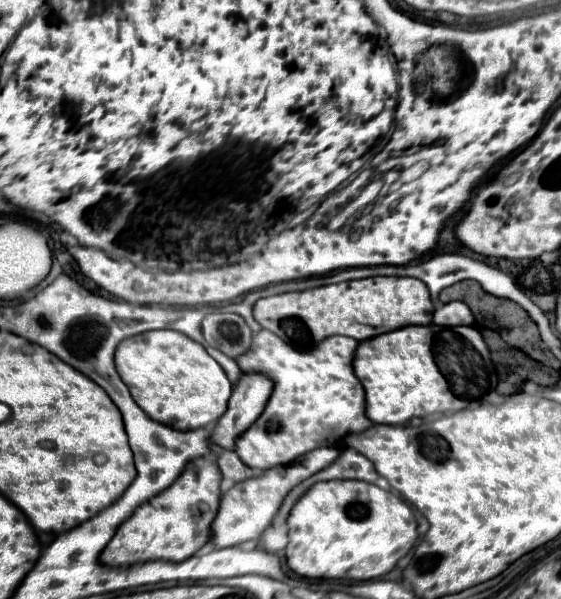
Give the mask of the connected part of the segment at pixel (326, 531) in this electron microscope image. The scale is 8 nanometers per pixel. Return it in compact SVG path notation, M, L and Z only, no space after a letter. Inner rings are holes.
M366 481L314 483L292 507L286 521L290 539L286 545L286 563L296 575L310 579L348 579L361 582L382 577L394 569L396 561L404 557L418 539L418 525L410 507L400 497Z

